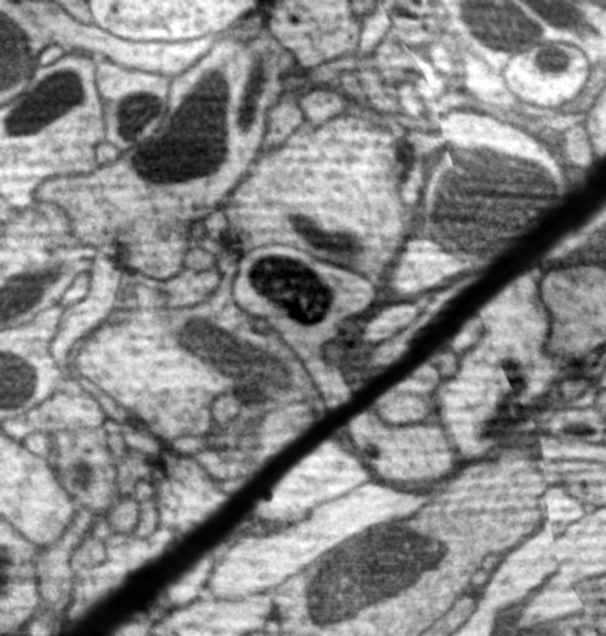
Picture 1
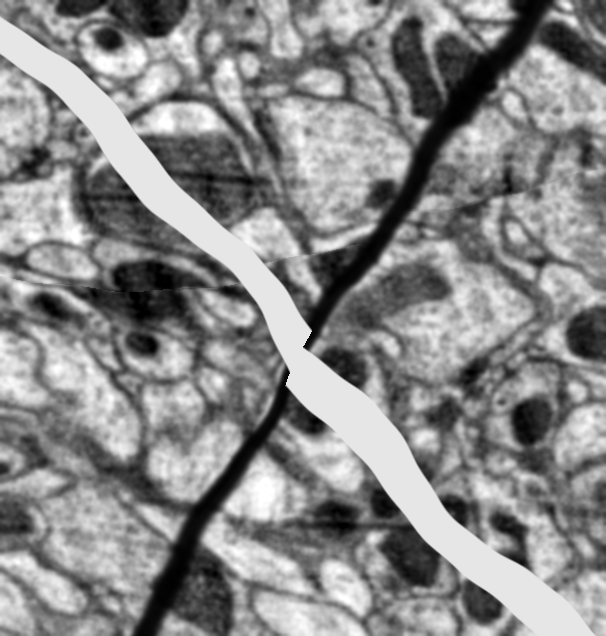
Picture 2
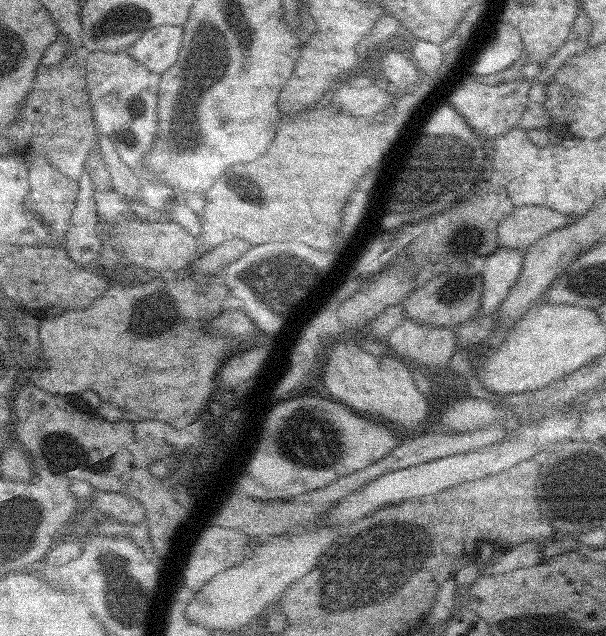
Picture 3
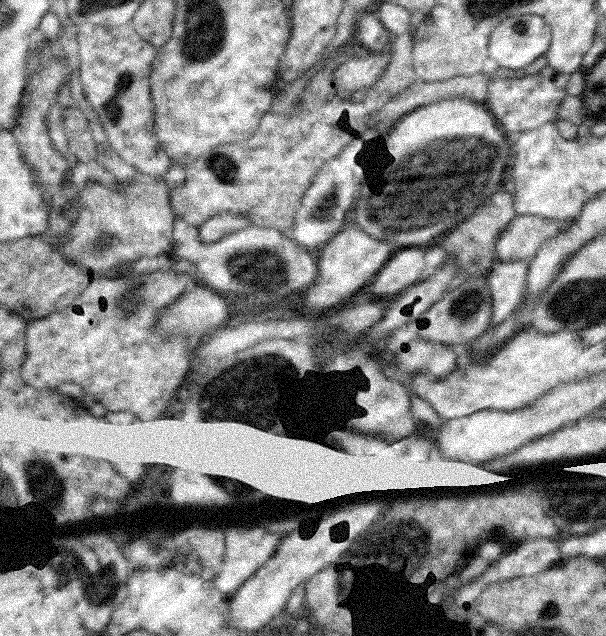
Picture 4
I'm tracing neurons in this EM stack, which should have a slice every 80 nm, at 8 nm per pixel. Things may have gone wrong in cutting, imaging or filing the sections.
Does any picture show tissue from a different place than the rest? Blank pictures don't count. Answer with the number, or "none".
none

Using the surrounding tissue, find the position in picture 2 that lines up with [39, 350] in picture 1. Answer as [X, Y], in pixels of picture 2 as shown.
[561, 305]

